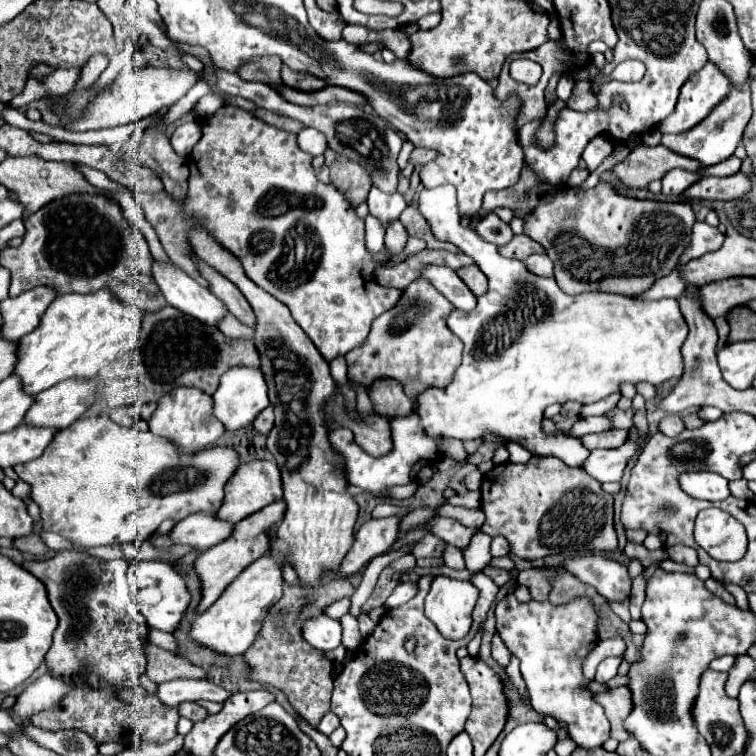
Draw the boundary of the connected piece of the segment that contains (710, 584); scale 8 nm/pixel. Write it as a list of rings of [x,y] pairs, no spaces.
[[[711,577],[711,579],[707,579],[707,581],[705,581],[705,585],[707,585],[707,589],[709,589],[711,593],[715,593],[717,597],[721,597],[721,599],[723,599],[725,603],[728,603],[731,605],[735,604],[735,597],[733,597],[733,595],[731,595],[725,589],[725,586],[721,582],[715,581],[715,579]]]

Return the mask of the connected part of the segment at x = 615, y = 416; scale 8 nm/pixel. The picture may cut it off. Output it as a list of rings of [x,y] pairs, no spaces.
[[[633,407],[629,409],[611,409],[609,413],[605,413],[609,419],[611,419],[611,429],[629,429],[631,427],[631,421],[633,421]]]

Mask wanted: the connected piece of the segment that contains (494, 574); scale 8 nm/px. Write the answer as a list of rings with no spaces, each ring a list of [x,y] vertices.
[[[487,567],[487,569],[485,569],[485,575],[489,575],[499,587],[503,587],[503,585],[511,579],[509,571],[505,571],[505,569],[491,569],[491,567]]]

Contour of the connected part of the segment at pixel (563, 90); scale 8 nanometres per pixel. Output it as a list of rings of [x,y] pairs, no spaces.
[[[562,75],[559,78],[556,93],[558,99],[568,100],[572,94],[572,88],[574,86],[574,78],[571,75]]]

